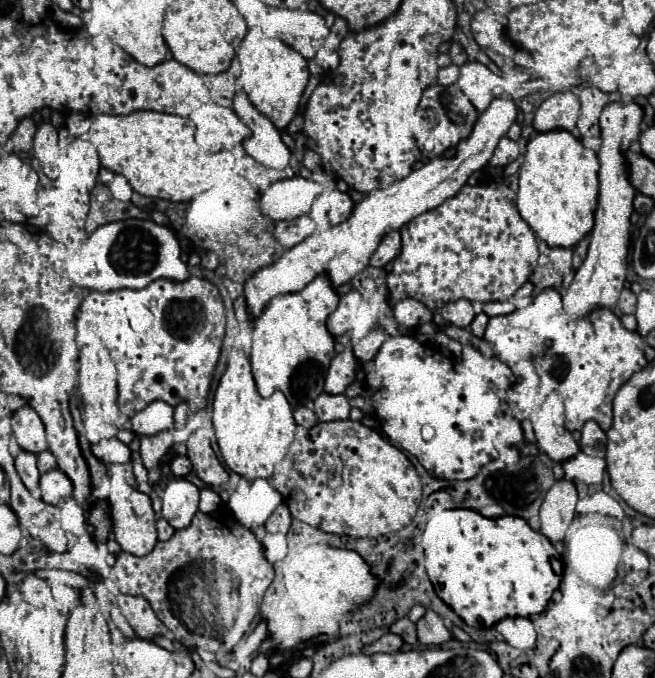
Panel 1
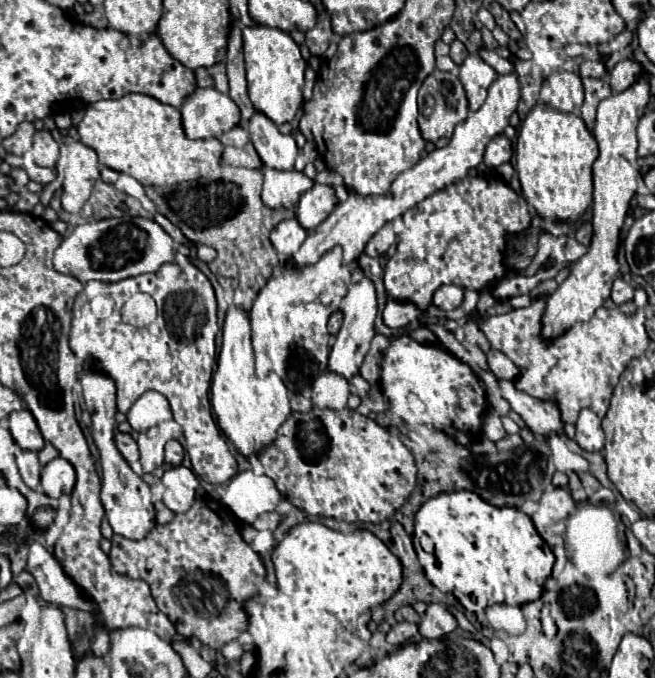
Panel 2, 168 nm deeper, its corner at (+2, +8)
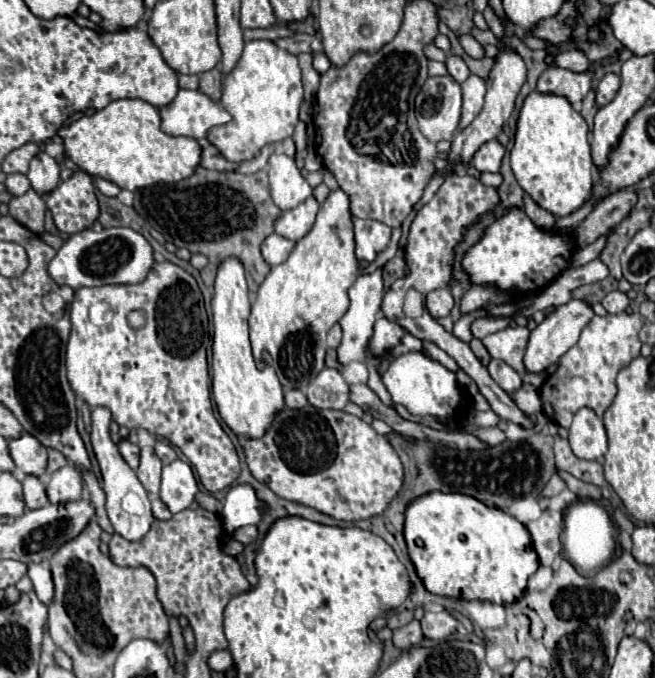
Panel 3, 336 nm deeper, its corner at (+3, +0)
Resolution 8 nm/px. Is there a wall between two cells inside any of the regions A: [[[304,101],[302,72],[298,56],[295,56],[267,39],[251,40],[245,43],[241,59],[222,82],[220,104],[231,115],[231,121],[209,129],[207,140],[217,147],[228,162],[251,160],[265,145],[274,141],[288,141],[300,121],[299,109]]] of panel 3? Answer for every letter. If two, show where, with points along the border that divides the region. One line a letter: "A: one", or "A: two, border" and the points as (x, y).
A: one

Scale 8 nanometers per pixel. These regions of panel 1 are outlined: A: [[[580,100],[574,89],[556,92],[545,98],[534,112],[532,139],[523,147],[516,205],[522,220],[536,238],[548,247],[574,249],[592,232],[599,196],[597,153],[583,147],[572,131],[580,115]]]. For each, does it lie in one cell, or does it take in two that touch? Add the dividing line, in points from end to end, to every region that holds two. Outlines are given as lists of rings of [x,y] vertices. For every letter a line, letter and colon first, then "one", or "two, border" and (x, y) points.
A: two, border (570, 132), (566, 129), (552, 129), (545, 132), (535, 131), (532, 133)

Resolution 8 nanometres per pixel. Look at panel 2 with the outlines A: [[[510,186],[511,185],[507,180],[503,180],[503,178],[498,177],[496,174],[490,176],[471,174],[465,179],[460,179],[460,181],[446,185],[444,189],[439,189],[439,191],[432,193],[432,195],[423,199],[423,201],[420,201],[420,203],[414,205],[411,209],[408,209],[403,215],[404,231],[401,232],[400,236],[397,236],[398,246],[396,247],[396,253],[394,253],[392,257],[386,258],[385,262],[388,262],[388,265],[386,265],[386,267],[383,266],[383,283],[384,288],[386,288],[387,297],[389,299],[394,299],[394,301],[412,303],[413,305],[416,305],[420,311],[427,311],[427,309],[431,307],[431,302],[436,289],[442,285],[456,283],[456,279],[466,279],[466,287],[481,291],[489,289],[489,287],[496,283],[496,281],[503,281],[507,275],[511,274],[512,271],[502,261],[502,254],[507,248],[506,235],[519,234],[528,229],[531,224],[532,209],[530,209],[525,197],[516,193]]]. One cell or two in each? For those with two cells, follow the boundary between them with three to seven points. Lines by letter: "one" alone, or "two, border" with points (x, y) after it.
A: one

